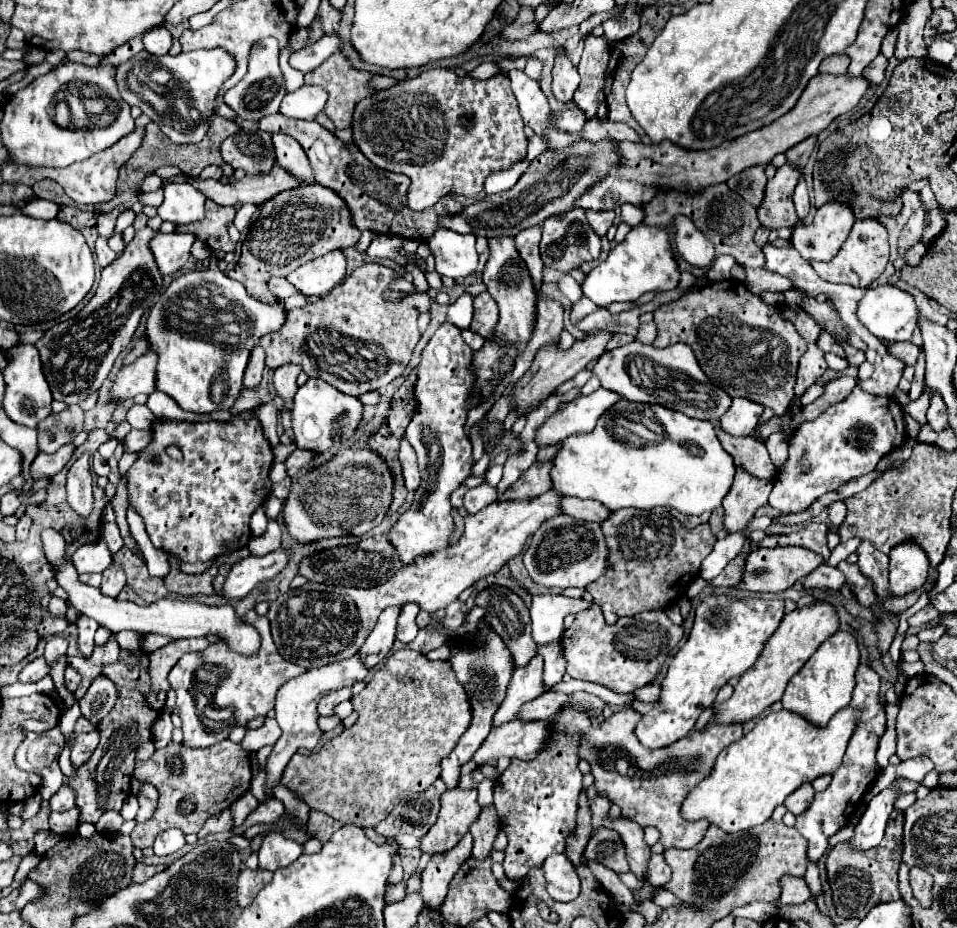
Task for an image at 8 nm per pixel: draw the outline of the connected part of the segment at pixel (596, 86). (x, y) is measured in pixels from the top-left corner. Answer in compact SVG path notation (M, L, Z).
M585 37L585 47L577 71L581 75L581 83L575 91L573 101L585 111L587 119L597 117L599 105L605 101L605 69L609 61L609 43L605 37Z

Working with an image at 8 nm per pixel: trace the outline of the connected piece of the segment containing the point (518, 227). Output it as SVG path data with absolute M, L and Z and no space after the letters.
M611 139L599 143L579 141L565 149L547 149L529 163L527 171L509 191L485 195L481 201L465 207L461 213L441 217L439 225L457 233L473 233L479 237L515 237L527 227L541 225L545 219L557 215L561 207L569 207L581 189L589 187L597 175L603 175L609 169L609 163L617 163L617 155L613 155L613 143L615 141Z

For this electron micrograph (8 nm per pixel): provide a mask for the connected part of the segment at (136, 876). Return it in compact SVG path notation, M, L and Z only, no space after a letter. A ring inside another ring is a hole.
M137 863L135 869L133 869L133 881L135 883L143 883L149 877L153 877L155 873L159 873L159 871L167 869L167 867L169 867L169 863L165 863L165 865L145 865L145 863Z

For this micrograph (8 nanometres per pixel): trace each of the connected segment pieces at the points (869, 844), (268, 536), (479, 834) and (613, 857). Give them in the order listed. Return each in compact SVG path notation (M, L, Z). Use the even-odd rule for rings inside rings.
M889 787L869 801L869 807L865 809L863 817L855 825L853 837L849 839L851 849L867 851L881 843L889 813L893 811L893 799L897 799L897 797L899 797L899 793L893 791L893 787Z
M269 521L267 533L263 537L251 539L251 543L247 547L249 547L251 555L261 557L261 555L267 555L267 553L279 549L279 545L281 545L281 527L277 521Z
M493 807L483 809L477 823L473 823L473 827L471 827L471 835L475 839L473 855L471 855L473 859L485 859L491 853L497 831L499 831L499 821L495 817Z
M599 827L587 841L583 855L589 861L597 861L605 867L611 867L615 873L627 873L629 863L625 859L625 847L621 847L621 839L615 831Z

